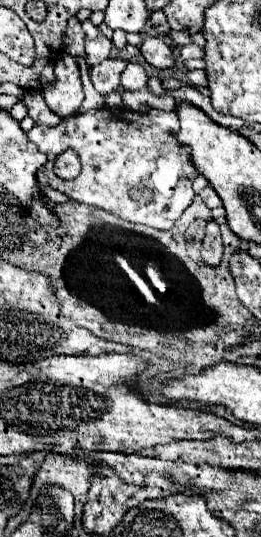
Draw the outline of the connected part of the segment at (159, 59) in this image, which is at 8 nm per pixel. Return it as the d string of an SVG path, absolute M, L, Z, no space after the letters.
M147 37L143 41L143 45L141 45L141 55L153 67L169 69L169 67L175 65L173 51L171 51L171 47L161 37Z

